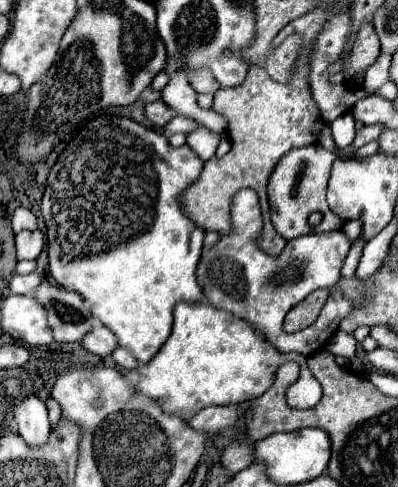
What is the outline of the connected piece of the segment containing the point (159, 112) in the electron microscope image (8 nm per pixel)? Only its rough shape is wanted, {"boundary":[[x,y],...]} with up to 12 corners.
{"boundary":[[161,99],[145,105],[145,117],[157,127],[165,127],[173,109]]}

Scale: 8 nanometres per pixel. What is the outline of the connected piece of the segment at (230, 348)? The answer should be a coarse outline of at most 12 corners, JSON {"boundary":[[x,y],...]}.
{"boundary":[[177,303],[173,333],[137,367],[137,395],[191,421],[261,397],[279,365],[301,375],[287,403],[321,385],[301,353],[209,303]]}

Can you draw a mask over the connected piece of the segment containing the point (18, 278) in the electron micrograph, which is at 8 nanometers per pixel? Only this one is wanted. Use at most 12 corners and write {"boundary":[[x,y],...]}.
{"boundary":[[37,271],[29,275],[13,275],[9,291],[29,295],[41,277]]}

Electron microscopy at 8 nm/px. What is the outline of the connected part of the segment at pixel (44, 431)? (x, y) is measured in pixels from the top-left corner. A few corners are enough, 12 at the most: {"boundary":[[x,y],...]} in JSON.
{"boundary":[[27,395],[13,409],[13,425],[31,447],[47,443],[45,403]]}

